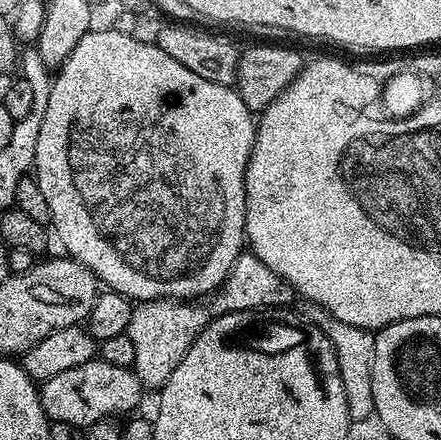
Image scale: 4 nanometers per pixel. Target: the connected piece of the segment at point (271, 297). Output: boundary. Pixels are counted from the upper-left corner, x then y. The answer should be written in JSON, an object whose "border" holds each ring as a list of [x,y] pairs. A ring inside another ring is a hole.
{"border":[[[243,254],[232,266],[228,278],[221,288],[211,292],[204,302],[189,300],[144,300],[135,303],[130,310],[130,321],[125,334],[132,340],[135,360],[132,371],[137,374],[143,389],[161,390],[172,378],[172,370],[184,362],[184,354],[196,342],[198,335],[210,324],[215,316],[229,312],[253,312],[255,310],[274,310],[286,306],[294,292],[275,275],[260,258],[253,254]]]}

